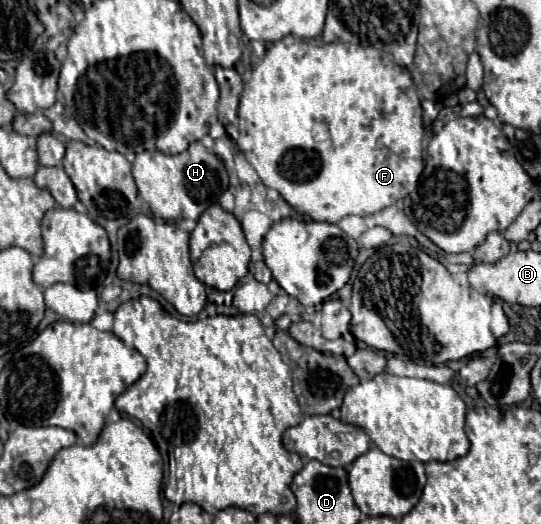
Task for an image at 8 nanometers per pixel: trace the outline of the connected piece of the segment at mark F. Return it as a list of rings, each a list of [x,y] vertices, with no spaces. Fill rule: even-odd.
[[[293,35],[283,37],[281,41],[273,43],[267,49],[263,61],[253,69],[251,79],[243,85],[243,93],[239,97],[239,119],[243,119],[243,131],[247,131],[247,135],[239,135],[239,139],[255,139],[255,147],[251,147],[251,143],[237,143],[237,147],[241,151],[255,151],[255,155],[245,155],[245,159],[255,167],[263,185],[279,191],[281,197],[297,213],[311,215],[315,221],[339,223],[347,215],[377,213],[377,211],[393,205],[395,201],[407,197],[415,189],[415,183],[419,181],[419,175],[423,171],[423,159],[421,159],[421,155],[423,155],[423,151],[421,151],[423,119],[421,119],[421,102],[417,97],[415,83],[411,81],[411,75],[405,67],[399,67],[391,55],[387,55],[385,51],[379,51],[371,45],[363,47],[363,45],[353,45],[353,43],[329,43],[329,45],[317,47],[317,45],[309,45],[307,41],[293,37]]]

